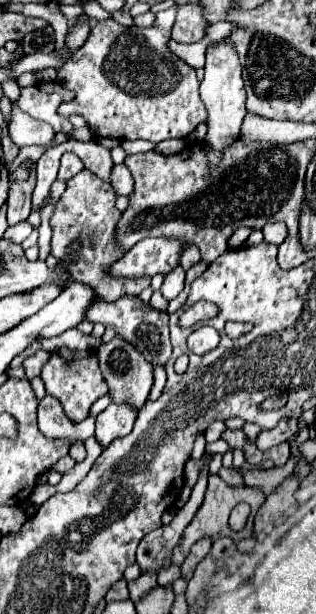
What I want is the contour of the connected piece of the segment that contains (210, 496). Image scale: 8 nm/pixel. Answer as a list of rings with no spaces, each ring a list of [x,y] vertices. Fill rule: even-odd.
[[[210,475],[210,477],[208,477],[208,489],[206,489],[204,503],[200,505],[200,509],[196,511],[192,523],[186,527],[186,531],[184,531],[184,535],[182,535],[182,539],[180,539],[180,543],[176,545],[174,555],[172,555],[172,563],[174,563],[174,565],[182,565],[184,559],[186,559],[186,555],[190,553],[190,547],[192,547],[196,541],[204,539],[204,537],[210,537],[210,539],[214,539],[214,541],[220,539],[220,537],[232,537],[236,543],[242,541],[242,539],[252,537],[254,515],[258,513],[258,509],[260,509],[262,503],[264,503],[264,495],[262,495],[260,489],[254,489],[254,487],[230,487],[228,483],[224,483],[224,481],[220,479],[220,475]],[[242,501],[252,507],[252,513],[250,513],[250,517],[248,517],[246,527],[244,527],[240,533],[232,533],[232,531],[228,529],[228,515],[230,515],[230,511],[232,511],[238,503],[242,503]]]

